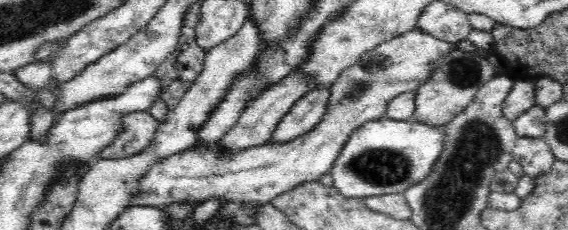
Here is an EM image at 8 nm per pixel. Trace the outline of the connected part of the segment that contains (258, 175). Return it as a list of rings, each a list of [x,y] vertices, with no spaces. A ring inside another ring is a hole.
[[[413,28],[402,33],[381,45],[368,51],[353,65],[337,77],[337,81],[330,86],[330,96],[326,105],[325,115],[317,125],[313,126],[305,135],[287,141],[287,143],[265,143],[259,147],[249,147],[239,153],[228,153],[219,141],[215,143],[201,143],[199,147],[189,147],[181,153],[165,157],[153,163],[147,173],[139,179],[139,193],[133,197],[130,207],[155,207],[163,209],[171,203],[204,203],[211,198],[218,198],[219,202],[239,201],[246,205],[265,205],[272,203],[273,198],[288,192],[305,182],[318,181],[323,175],[331,171],[333,163],[341,153],[347,139],[355,129],[368,121],[375,121],[385,117],[389,102],[397,95],[407,92],[416,92],[432,76],[434,69],[440,64],[445,54],[448,54],[453,45],[447,41],[437,39],[419,28]]]

